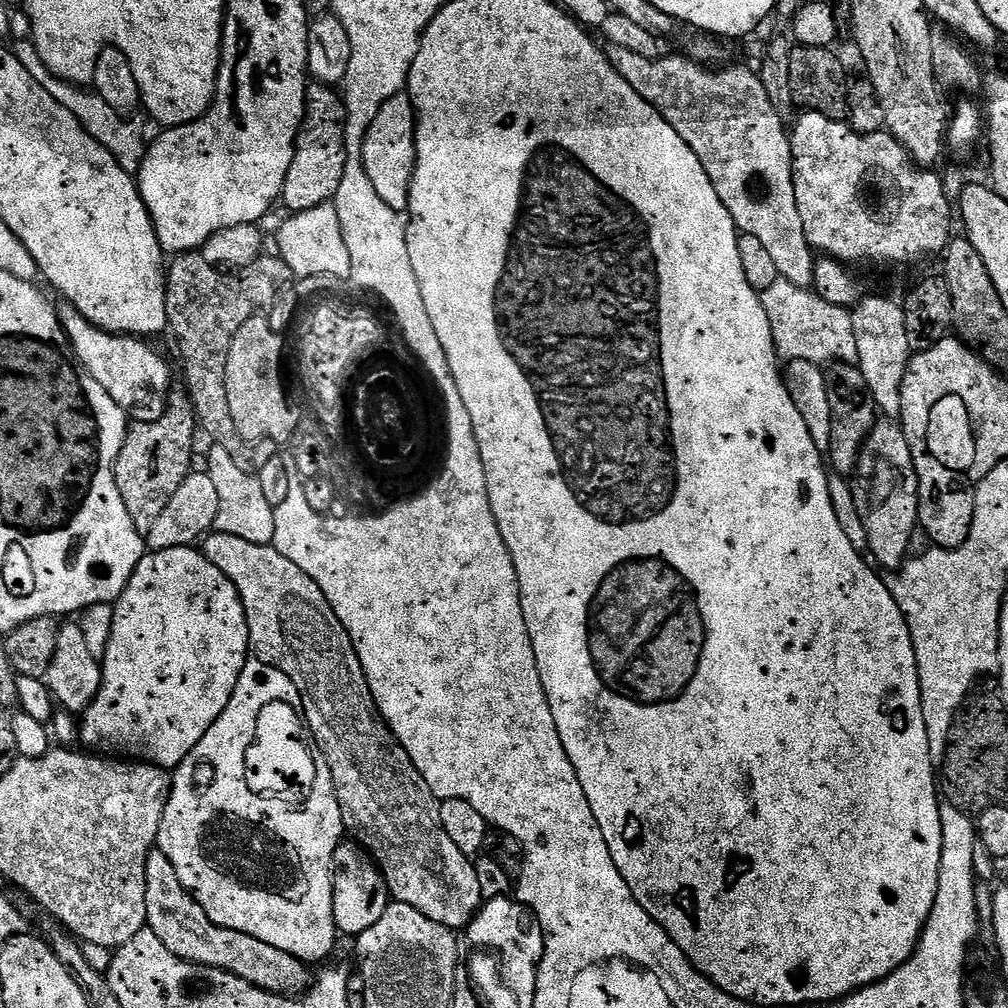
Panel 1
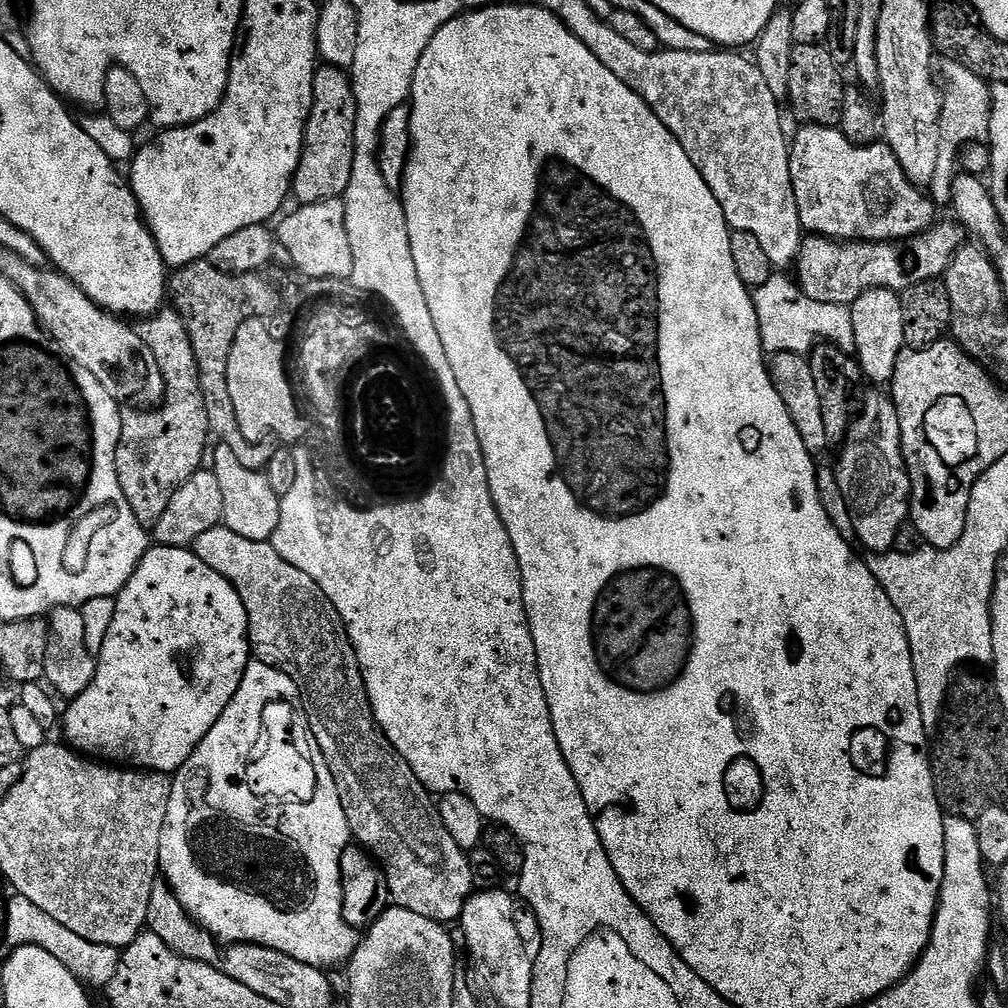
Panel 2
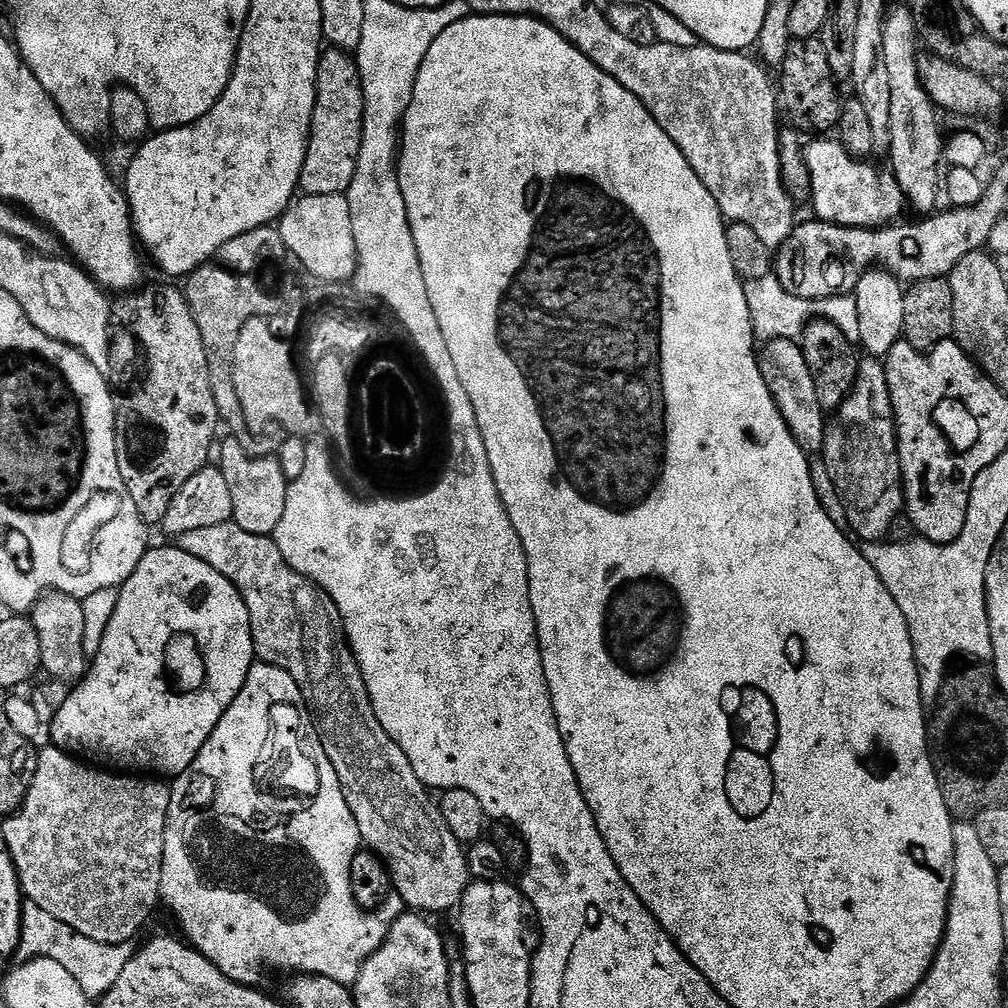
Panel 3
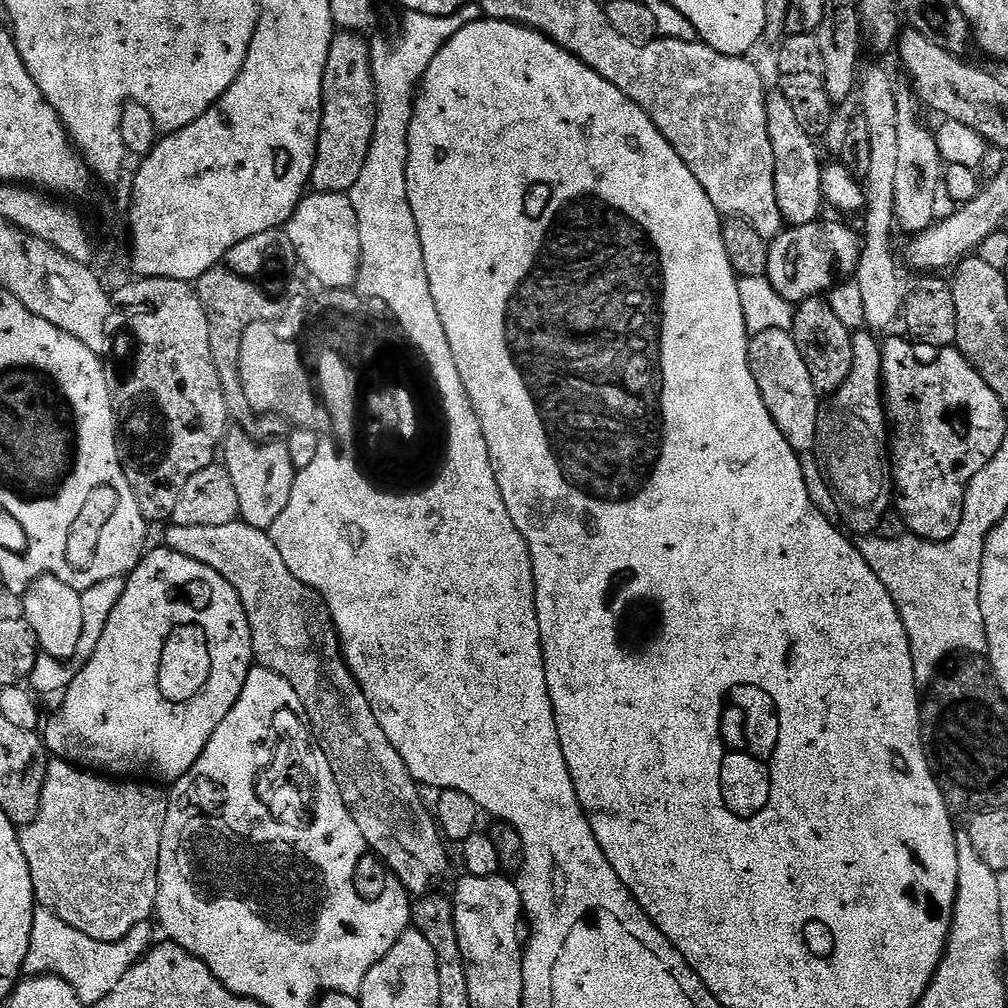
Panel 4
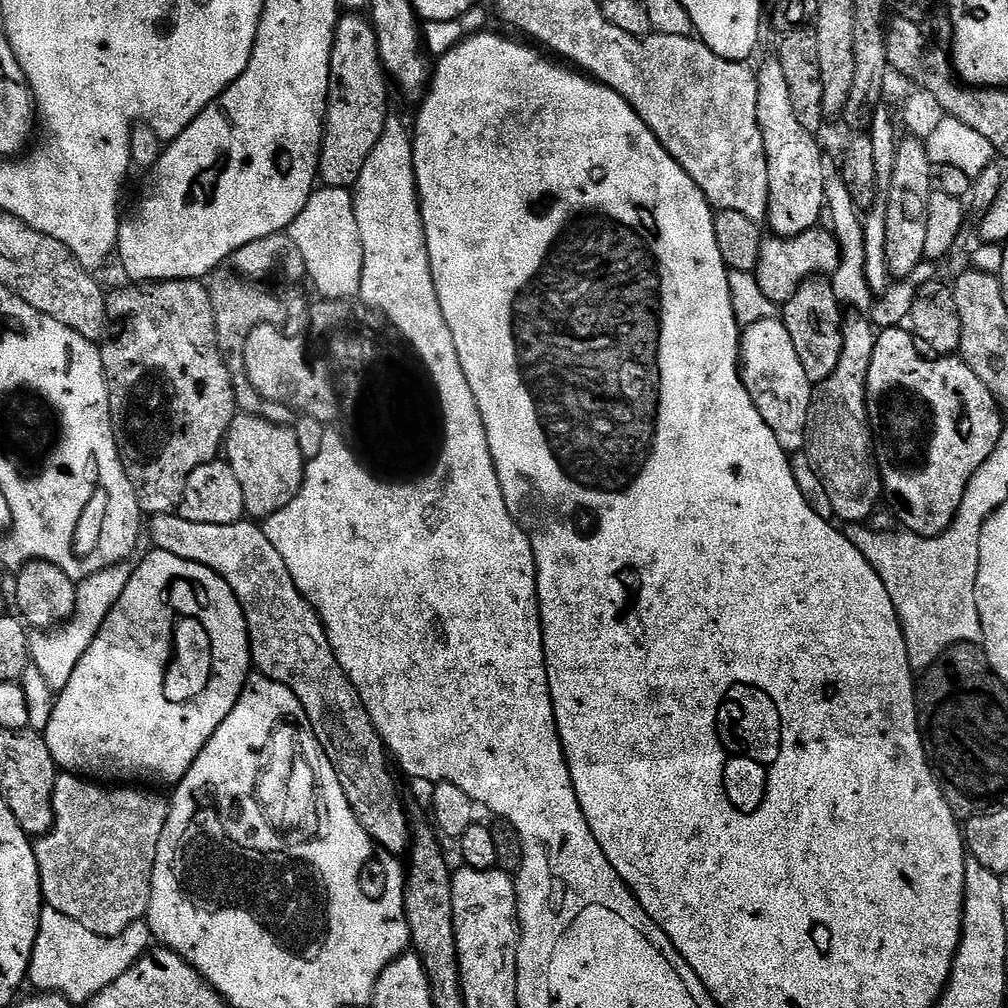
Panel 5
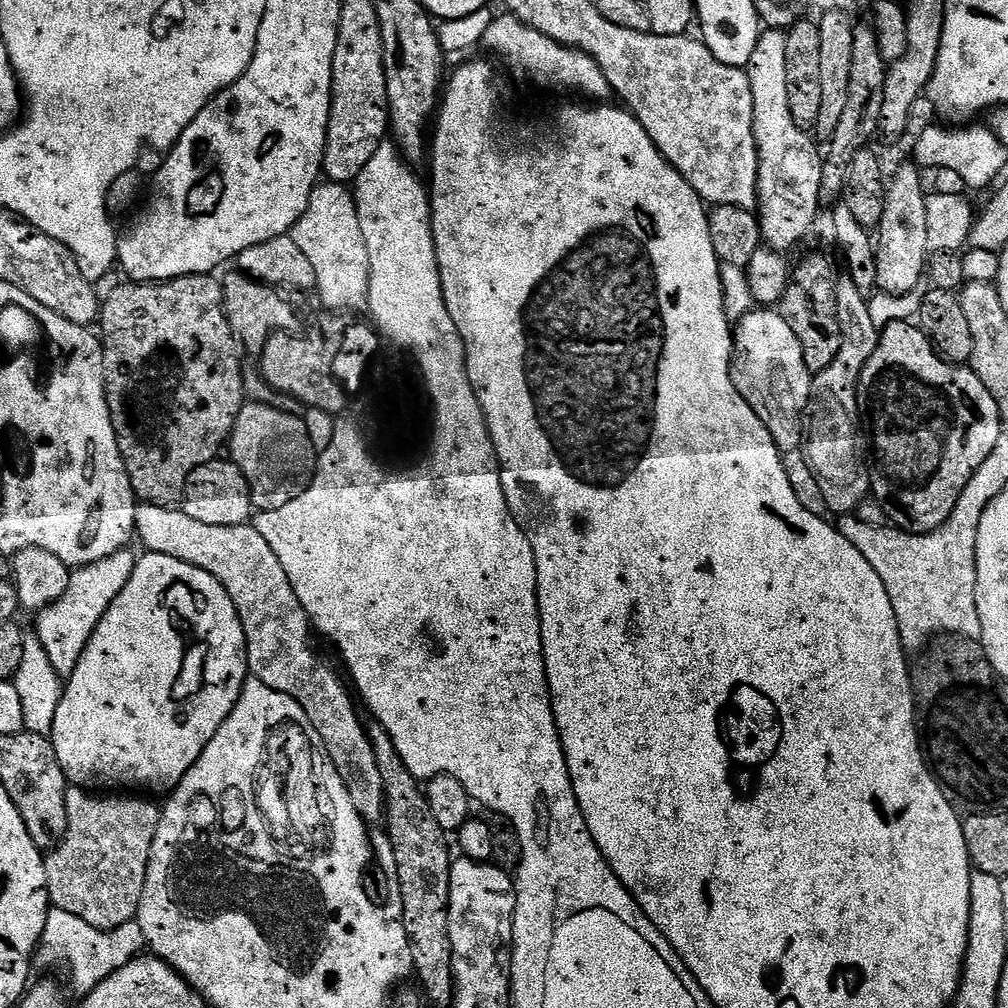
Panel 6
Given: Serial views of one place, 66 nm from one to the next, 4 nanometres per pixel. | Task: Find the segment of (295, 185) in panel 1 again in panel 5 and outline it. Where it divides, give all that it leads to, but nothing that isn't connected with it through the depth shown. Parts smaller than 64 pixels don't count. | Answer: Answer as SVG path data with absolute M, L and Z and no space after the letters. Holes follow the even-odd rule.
M341 15L336 22L330 54L328 109L320 145L318 180L323 187L351 189L358 182L362 166L366 166L374 146L378 146L378 138L382 138L384 124L390 115L388 88L390 84L380 62L375 28L363 15Z

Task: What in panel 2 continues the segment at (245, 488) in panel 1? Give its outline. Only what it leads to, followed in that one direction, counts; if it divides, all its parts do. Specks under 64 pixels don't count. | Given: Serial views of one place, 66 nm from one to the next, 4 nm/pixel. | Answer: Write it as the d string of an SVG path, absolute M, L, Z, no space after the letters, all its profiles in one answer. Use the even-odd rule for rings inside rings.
M217 443L215 448L210 456L210 471L218 478L218 487L222 490L223 527L234 530L234 534L242 538L250 538L250 542L271 541L274 530L278 530L280 496L274 492L267 475L263 471L246 470L230 446Z

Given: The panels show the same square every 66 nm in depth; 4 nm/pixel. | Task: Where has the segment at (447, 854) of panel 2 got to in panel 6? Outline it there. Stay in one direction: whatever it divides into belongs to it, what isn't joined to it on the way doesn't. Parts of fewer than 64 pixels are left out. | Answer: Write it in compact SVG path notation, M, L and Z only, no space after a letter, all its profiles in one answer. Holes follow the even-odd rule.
M137 503L136 506L136 530L135 535L141 540L143 546L149 552L157 552L158 554L166 554L170 558L178 558L182 562L190 562L190 566L198 566L202 570L206 570L206 574L214 574L214 578L218 578L218 582L222 582L222 586L226 586L226 594L230 594L230 598L234 602L234 606L240 615L242 622L242 630L246 634L246 642L248 643L248 671L251 679L262 682L266 686L270 686L270 690L278 690L282 694L286 694L290 698L294 698L294 702L298 702L298 706L302 706L302 710L306 710L306 718L310 718L310 726L314 726L314 730L318 730L318 734L322 738L322 742L326 746L326 754L330 754L330 762L334 762L334 766L338 770L338 774L342 778L342 782L346 786L346 790L350 794L350 798L354 802L354 810L358 810L358 814L369 825L375 826L376 823L385 819L384 811L384 787L382 786L382 774L378 771L378 762L374 758L374 750L372 743L366 731L365 721L360 721L360 716L356 713L357 701L354 699L353 693L350 691L349 685L339 680L322 661L316 657L316 652L312 649L312 636L314 637L314 629L308 619L306 610L302 610L302 602L298 602L298 594L294 594L294 586L290 586L290 578L286 578L286 570L282 570L282 562L278 562L278 554L274 554L274 550L270 550L270 542L266 542L266 538L262 538L262 534L258 534L255 526L248 524L239 524L238 526L206 526L206 522L198 522L195 518L190 518L190 514L186 514L183 510L176 506L165 506L162 504L146 504Z

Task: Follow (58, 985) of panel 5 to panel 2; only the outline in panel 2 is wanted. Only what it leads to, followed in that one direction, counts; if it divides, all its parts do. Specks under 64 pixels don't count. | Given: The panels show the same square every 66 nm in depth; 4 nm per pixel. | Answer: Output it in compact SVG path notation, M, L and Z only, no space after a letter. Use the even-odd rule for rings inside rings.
M13 895L11 899L12 901L8 904L8 917L4 920L5 949L38 946L42 950L46 950L46 954L54 954L54 958L58 958L58 962L62 962L62 966L66 966L66 970L73 972L81 984L85 986L93 984L100 990L107 989L114 974L118 974L121 949L98 942L86 942L86 938L81 938L79 934L74 934L74 930L62 926L62 922L50 918L50 914L46 914L46 910L34 906L34 902L30 902L30 898Z

